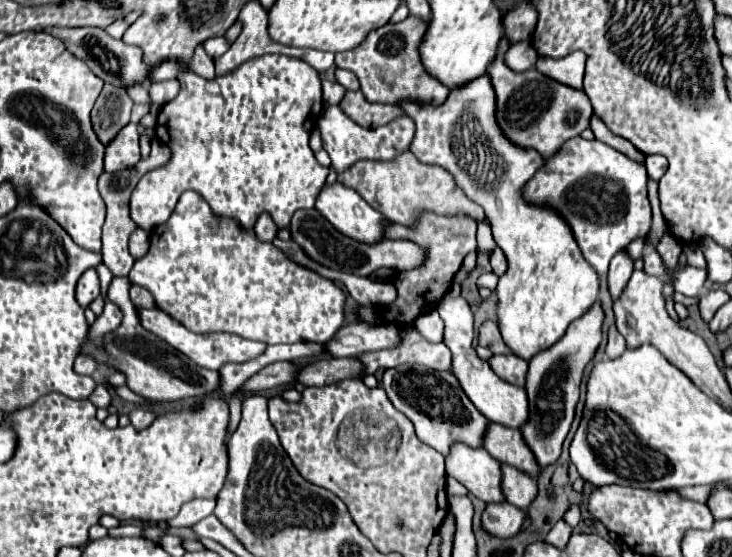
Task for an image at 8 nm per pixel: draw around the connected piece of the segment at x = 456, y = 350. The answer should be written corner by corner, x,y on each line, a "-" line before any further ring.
461,296
443,298
439,310
441,310
441,320
445,322
445,340
443,342
453,352
453,374
461,382
461,388
465,390
469,400
489,422
521,430
529,422
527,392
525,392
525,388
519,388
519,386
513,386
513,384
507,384
505,380
501,380
491,370
491,366
477,356
477,352
473,348
475,330
473,330
473,312
471,312
469,302

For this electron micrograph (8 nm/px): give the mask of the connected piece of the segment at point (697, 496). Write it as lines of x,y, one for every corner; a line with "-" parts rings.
707,484
707,486
689,486
689,488
677,488
675,490
681,498
687,498
687,500
695,500
695,502
701,502
701,504
707,504
711,492
713,492
713,484

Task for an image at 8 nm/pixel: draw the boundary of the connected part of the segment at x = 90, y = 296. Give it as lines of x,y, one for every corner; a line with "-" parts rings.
89,268
87,272
83,272
79,284
77,284
77,302
87,308
95,298
99,296
99,278
95,268

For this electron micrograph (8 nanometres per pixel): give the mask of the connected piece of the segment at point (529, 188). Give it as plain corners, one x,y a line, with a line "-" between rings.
581,136
567,140
557,156
545,162
535,180
525,186
525,200
547,204
567,218
585,260
597,270
599,278
607,278
609,260
617,250
625,248
633,238
645,236
651,226
645,166
599,140
589,142

